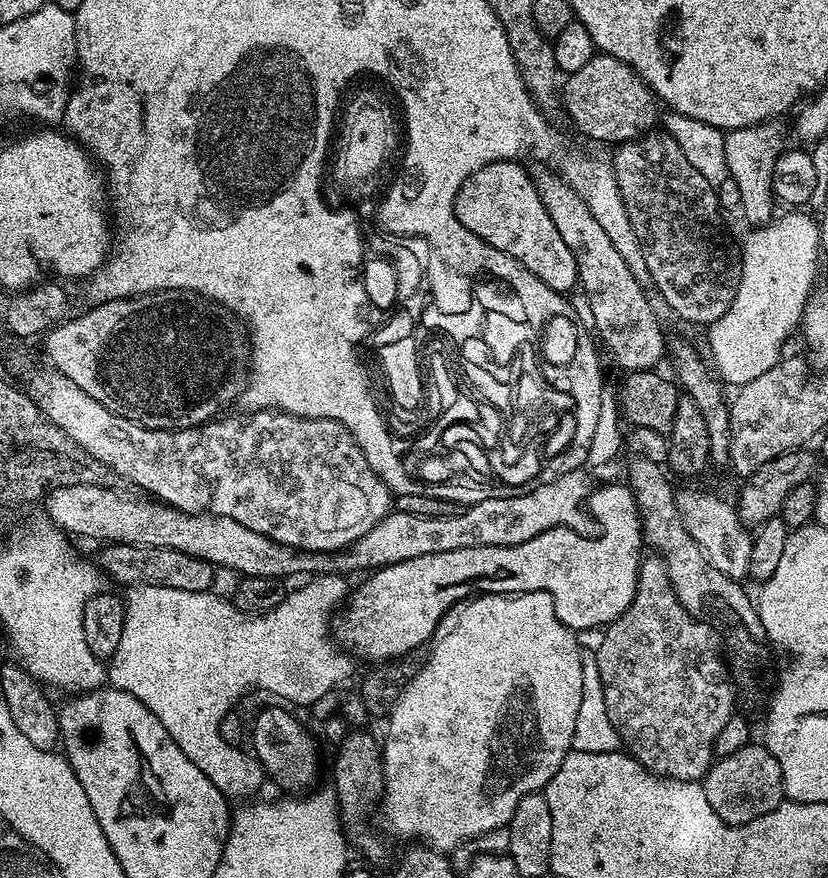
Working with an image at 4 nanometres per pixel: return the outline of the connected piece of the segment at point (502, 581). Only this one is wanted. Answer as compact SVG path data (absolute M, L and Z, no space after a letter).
M627 483L593 487L586 508L593 517L598 518L599 531L600 528L604 531L600 537L579 536L569 528L551 528L514 546L478 546L466 550L446 550L442 554L422 554L406 562L375 569L369 575L372 577L357 592L355 589L349 595L339 613L339 643L349 653L372 660L368 662L393 660L415 648L424 648L435 634L438 622L456 604L467 601L473 594L489 592L549 592L554 598L554 610L567 628L603 629L618 619L628 609L630 602L634 602L634 590L638 586L638 570L642 559L640 548L645 547L645 542L638 506Z

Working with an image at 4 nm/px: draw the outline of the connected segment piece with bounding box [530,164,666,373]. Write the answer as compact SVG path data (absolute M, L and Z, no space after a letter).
M540 164L531 165L532 181L538 190L538 198L542 198L542 206L546 206L546 214L550 214L550 222L554 222L570 254L574 254L576 278L579 287L584 287L584 300L592 315L591 327L594 332L596 327L595 335L603 351L608 351L613 362L624 368L625 373L655 369L656 363L666 356L664 332L656 321L656 312L643 286L636 281L637 273L626 266L625 259L618 254L610 238L606 238L606 230L602 230L594 214L590 214L590 206L586 206L559 172L548 168Z

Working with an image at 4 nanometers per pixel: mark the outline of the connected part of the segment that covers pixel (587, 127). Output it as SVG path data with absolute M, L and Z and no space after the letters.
M597 54L579 70L567 73L562 84L562 108L572 124L584 136L619 146L627 140L637 140L657 127L658 101L648 89L648 83L626 62L613 56Z

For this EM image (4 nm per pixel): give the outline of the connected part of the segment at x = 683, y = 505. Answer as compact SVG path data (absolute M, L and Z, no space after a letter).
M680 488L676 494L678 514L682 518L682 526L698 542L702 554L722 574L743 581L750 570L750 546L753 533L740 520L740 514L731 503L728 504L720 496L712 492L703 492L700 488Z

